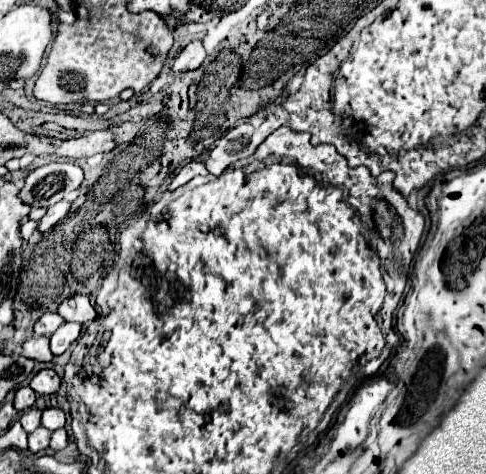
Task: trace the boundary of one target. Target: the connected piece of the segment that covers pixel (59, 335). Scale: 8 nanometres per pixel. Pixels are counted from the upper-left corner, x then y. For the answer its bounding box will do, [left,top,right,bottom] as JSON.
[51,323,83,355]

